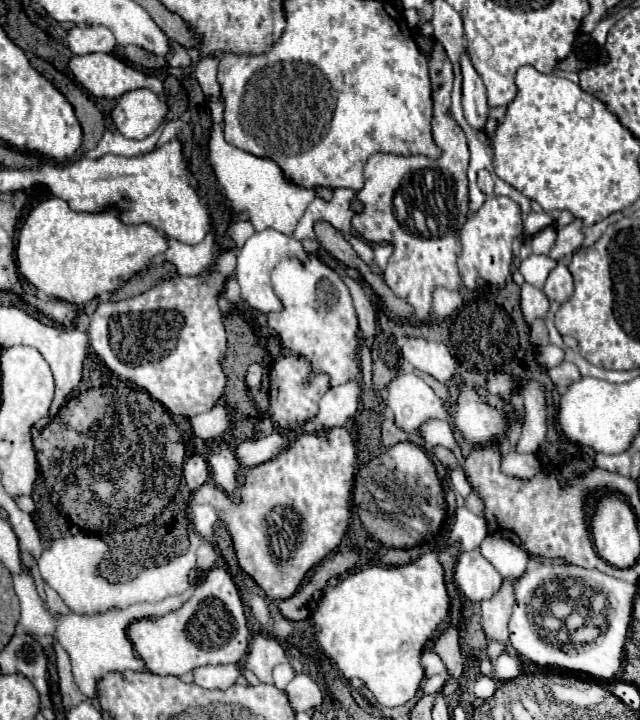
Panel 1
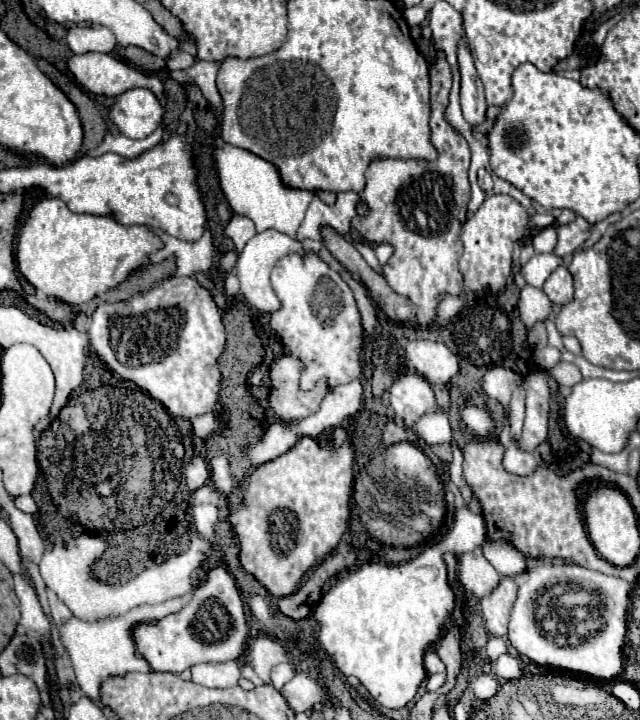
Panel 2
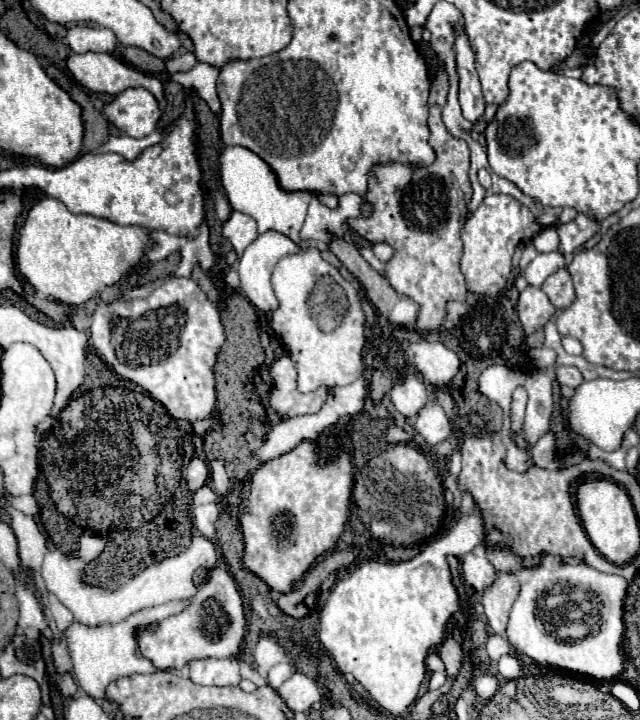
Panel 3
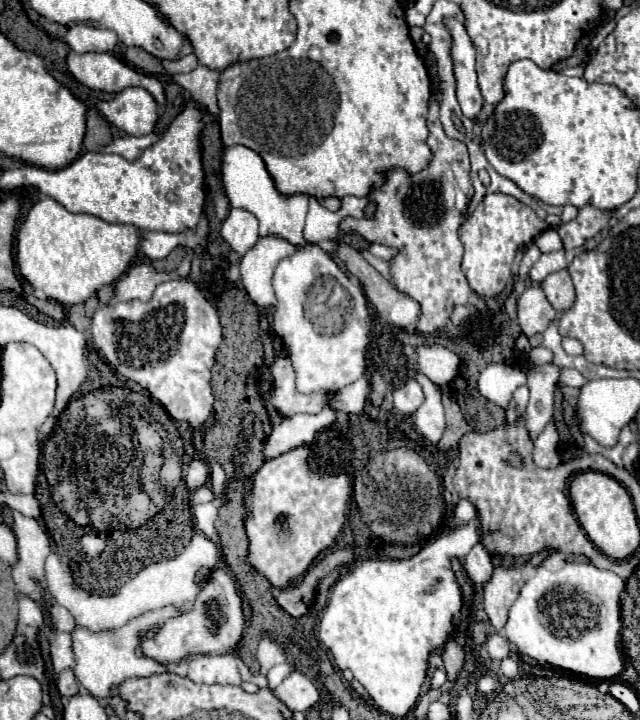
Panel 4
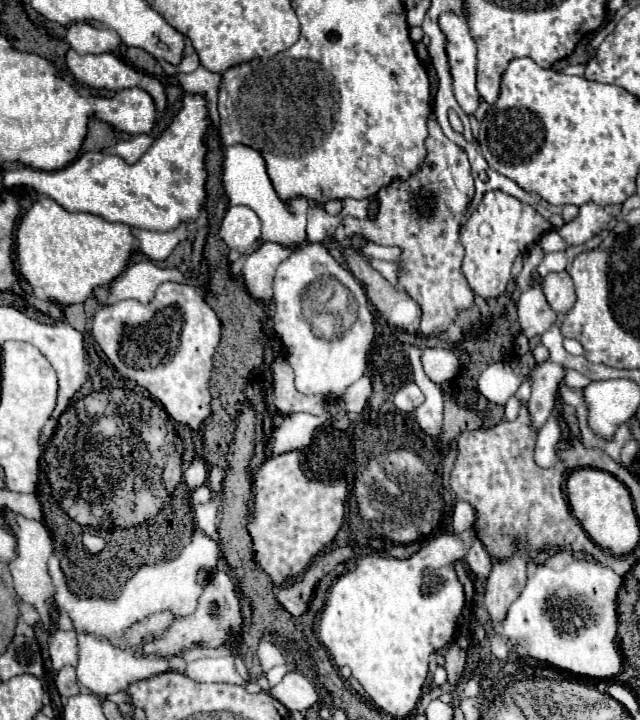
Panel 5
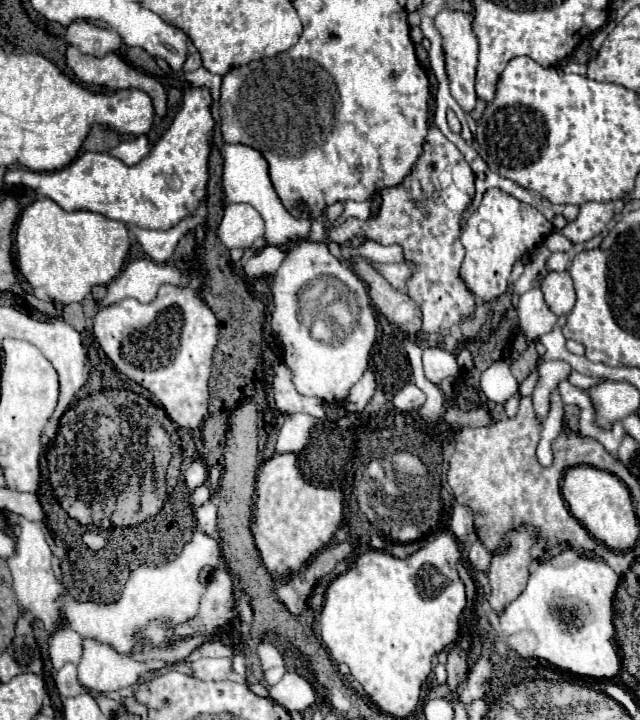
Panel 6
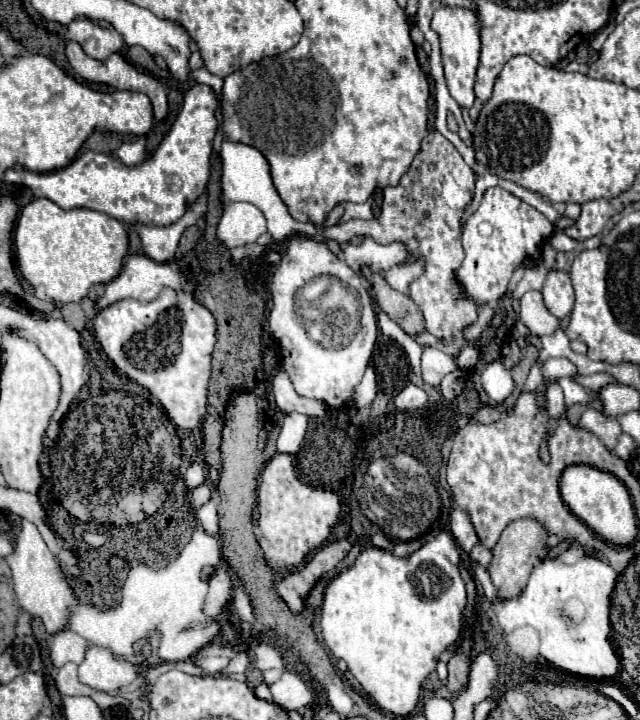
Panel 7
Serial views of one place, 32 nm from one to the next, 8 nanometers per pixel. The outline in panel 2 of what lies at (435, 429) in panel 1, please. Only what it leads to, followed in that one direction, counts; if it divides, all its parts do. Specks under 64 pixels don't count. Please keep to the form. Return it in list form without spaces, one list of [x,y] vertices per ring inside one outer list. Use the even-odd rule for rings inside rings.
[[[444,412],[432,414],[432,416],[424,416],[424,420],[420,420],[420,424],[416,424],[416,434],[428,444],[452,444],[454,446],[454,438],[452,438],[452,430],[448,424],[448,416]]]

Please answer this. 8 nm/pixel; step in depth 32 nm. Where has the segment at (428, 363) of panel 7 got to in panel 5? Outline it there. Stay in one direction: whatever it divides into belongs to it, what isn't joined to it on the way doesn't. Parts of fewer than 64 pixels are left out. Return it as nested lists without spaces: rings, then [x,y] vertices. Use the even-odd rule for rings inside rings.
[[[424,348],[422,350],[422,368],[426,372],[426,376],[434,382],[434,384],[444,384],[456,378],[458,370],[460,370],[460,360],[456,356],[456,352],[446,350],[446,348]]]

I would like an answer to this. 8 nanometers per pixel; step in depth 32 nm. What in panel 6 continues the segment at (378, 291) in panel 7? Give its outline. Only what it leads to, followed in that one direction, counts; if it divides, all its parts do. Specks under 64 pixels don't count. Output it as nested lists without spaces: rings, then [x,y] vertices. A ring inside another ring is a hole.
[[[352,258],[352,270],[368,286],[370,300],[390,324],[406,334],[420,334],[420,306],[406,292],[392,288],[364,258]]]

